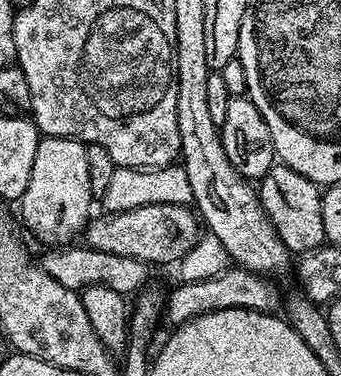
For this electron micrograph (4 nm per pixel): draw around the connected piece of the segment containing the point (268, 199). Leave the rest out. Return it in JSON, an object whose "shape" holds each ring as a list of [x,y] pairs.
{"shape":[[[272,164],[257,182],[259,203],[273,224],[277,236],[292,252],[315,249],[325,240],[325,224],[321,224],[321,200],[323,195],[316,183],[310,182],[301,172],[289,166]]]}

